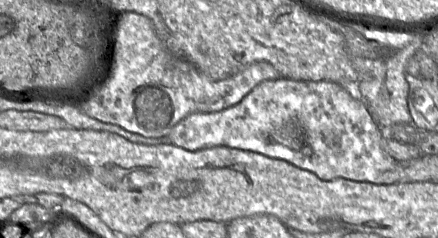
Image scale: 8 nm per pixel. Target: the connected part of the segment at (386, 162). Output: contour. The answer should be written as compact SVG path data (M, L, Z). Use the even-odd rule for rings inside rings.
M288 78L258 84L238 104L212 113L192 113L168 134L171 144L189 151L225 146L284 160L312 172L321 180L344 178L358 182L394 184L401 180L401 164L382 148L383 136L363 101L330 81L300 81Z

